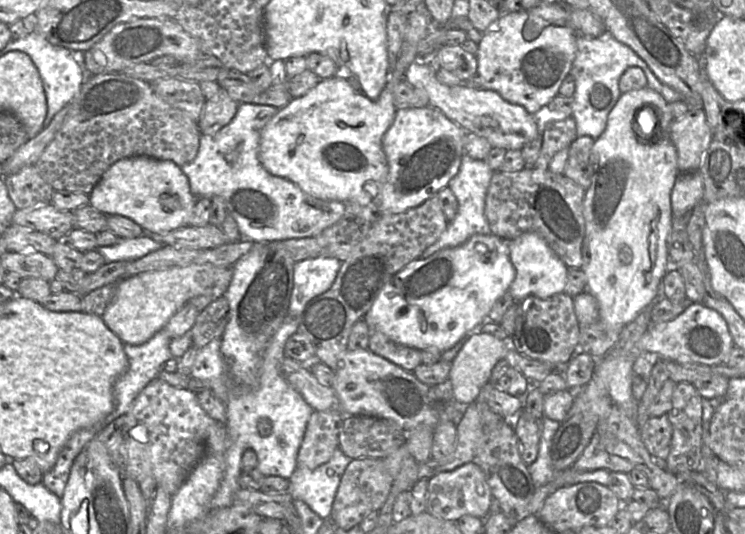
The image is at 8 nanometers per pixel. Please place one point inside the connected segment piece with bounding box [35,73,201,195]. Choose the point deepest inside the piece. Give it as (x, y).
(114, 116)

